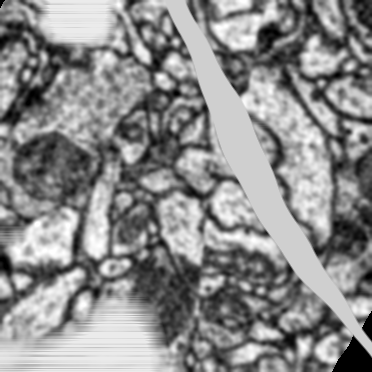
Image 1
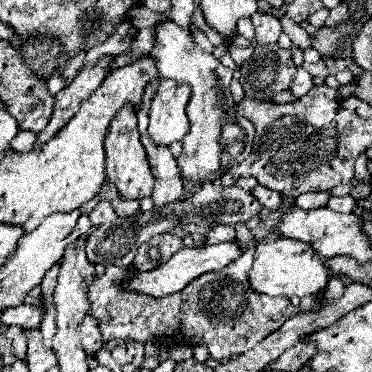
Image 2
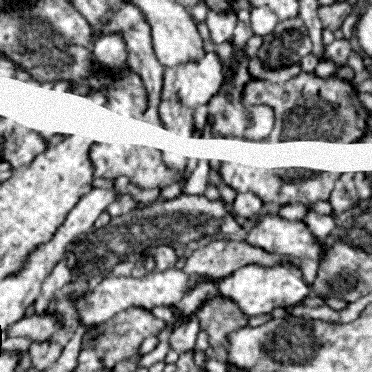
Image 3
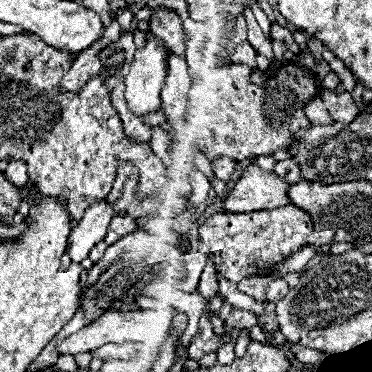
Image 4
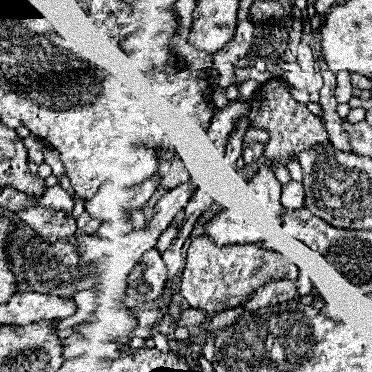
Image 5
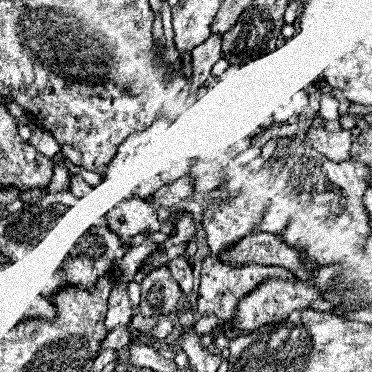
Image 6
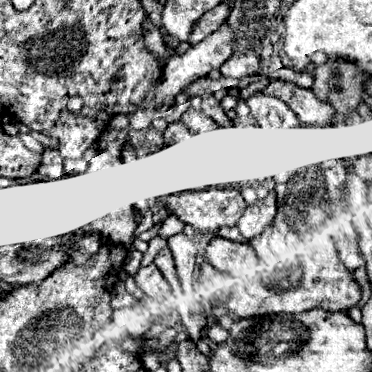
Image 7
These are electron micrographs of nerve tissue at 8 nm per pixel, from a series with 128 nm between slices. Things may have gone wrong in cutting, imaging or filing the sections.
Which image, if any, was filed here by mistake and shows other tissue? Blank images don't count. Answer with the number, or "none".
none

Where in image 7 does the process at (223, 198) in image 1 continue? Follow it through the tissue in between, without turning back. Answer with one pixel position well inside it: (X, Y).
(182, 12)

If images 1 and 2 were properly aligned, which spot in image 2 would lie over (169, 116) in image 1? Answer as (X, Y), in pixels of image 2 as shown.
(124, 229)

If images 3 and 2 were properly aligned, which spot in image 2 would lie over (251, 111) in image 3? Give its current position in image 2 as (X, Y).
(233, 130)

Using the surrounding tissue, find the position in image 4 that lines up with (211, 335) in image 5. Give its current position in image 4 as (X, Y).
(268, 305)

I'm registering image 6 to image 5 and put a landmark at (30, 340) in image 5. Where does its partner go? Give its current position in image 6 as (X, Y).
(57, 347)

